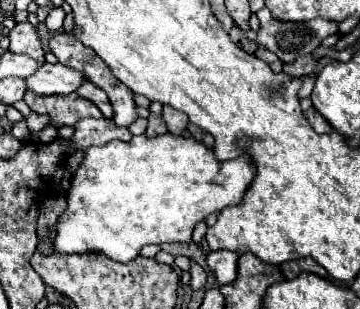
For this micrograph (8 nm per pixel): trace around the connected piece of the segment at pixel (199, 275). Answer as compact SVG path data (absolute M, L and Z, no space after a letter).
M192 261L192 269L190 269L190 275L192 275L192 281L190 281L190 287L196 291L196 289L202 289L206 285L206 269L202 269L200 265L196 265L196 261Z

